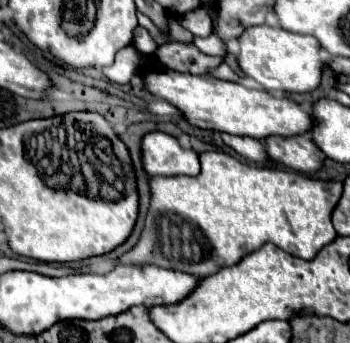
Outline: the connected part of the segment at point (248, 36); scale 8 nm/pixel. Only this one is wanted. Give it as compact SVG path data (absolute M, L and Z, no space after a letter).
M250 26L238 38L240 54L238 64L246 76L260 82L268 92L312 92L322 82L324 60L320 58L320 44L312 36L294 34L284 28Z

